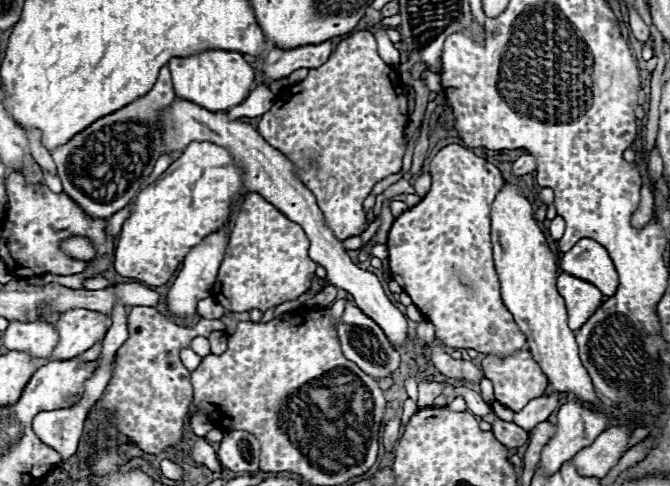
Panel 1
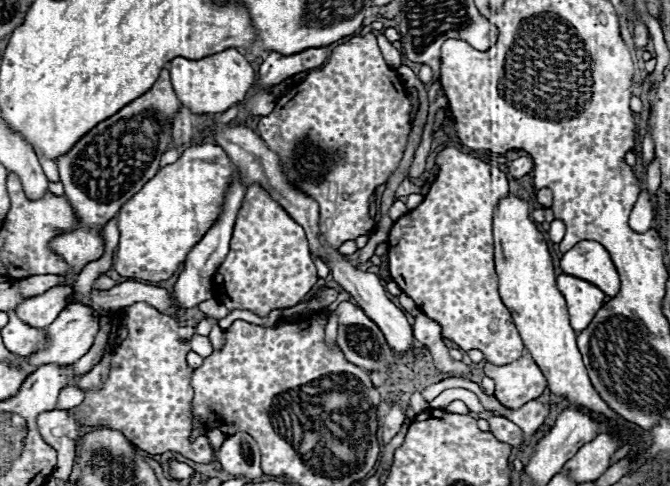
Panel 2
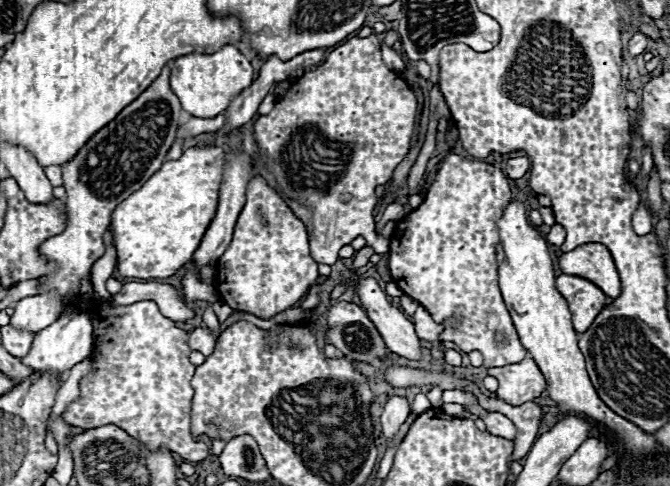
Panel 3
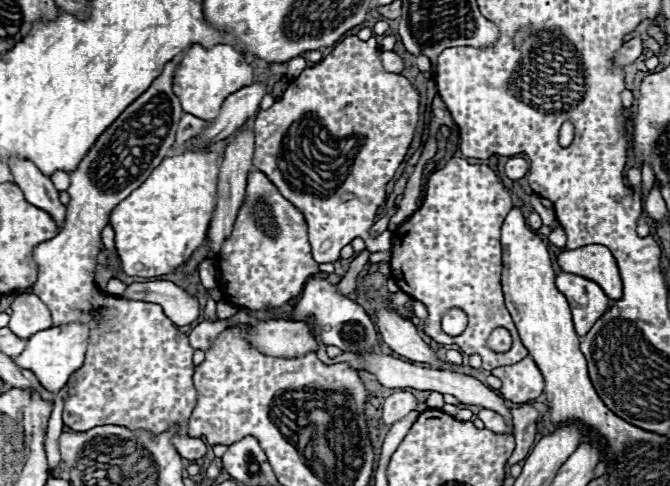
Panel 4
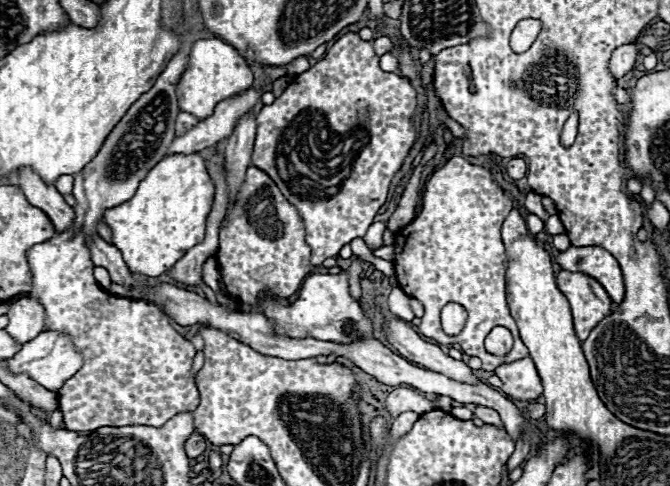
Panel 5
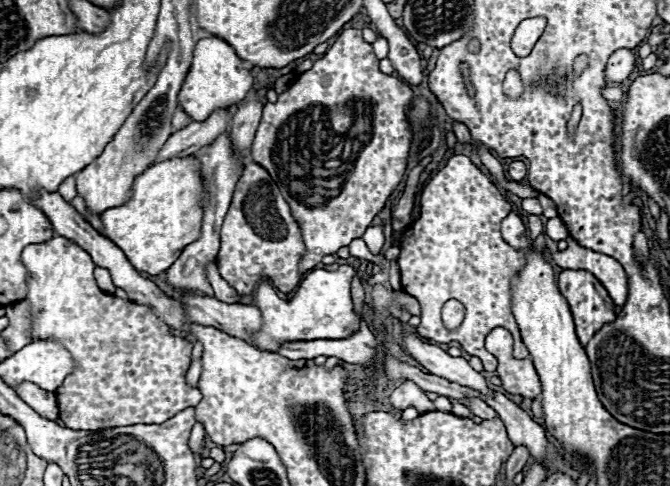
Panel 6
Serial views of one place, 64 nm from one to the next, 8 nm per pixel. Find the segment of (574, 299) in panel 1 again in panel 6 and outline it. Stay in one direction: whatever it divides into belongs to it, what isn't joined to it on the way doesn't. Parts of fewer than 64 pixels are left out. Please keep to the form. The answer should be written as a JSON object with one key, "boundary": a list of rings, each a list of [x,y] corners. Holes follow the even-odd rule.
{"boundary":[[[562,270],[558,276],[558,288],[560,288],[560,294],[570,304],[570,310],[572,310],[572,316],[576,322],[576,332],[578,332],[578,338],[584,346],[592,340],[592,336],[604,324],[610,324],[616,320],[616,310],[614,310],[616,306],[614,306],[612,298],[608,296],[608,292],[600,284],[600,280],[594,274],[590,274],[588,270]]]}

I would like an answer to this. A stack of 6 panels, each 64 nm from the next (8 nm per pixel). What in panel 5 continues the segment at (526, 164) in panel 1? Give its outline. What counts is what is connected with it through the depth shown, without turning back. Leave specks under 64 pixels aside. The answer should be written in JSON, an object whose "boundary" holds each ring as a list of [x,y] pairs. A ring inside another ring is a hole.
{"boundary":[[[514,158],[514,160],[510,160],[510,162],[508,162],[506,170],[508,170],[510,178],[520,180],[520,178],[524,178],[524,176],[526,176],[526,162],[524,162],[522,158]]]}

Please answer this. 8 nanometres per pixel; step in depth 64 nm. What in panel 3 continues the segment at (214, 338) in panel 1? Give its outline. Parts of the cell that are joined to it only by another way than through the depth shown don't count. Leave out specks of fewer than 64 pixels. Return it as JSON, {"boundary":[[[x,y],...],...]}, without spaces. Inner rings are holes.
{"boundary":[[[209,304],[203,314],[203,322],[214,332],[216,339],[220,335],[220,322]]]}

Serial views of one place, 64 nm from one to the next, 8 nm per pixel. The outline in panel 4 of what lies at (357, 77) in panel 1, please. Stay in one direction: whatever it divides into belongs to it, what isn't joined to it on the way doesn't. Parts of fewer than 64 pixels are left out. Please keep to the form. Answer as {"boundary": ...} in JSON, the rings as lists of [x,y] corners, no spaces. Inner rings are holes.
{"boundary":[[[376,38],[340,40],[322,62],[306,68],[268,110],[256,114],[254,166],[262,170],[282,196],[304,214],[312,256],[318,264],[336,262],[340,250],[354,238],[362,238],[370,252],[391,249],[393,233],[381,243],[381,236],[371,237],[370,226],[374,224],[380,204],[386,200],[386,184],[392,180],[412,144],[416,122],[418,92],[404,76],[382,68]]]}

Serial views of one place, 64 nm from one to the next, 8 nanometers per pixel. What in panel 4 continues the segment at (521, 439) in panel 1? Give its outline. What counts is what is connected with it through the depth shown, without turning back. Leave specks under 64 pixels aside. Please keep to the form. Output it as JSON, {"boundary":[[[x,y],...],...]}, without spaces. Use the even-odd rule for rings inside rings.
{"boundary":[[[482,408],[480,412],[478,412],[478,418],[486,424],[486,428],[488,430],[492,430],[492,432],[498,432],[498,434],[512,434],[512,430],[508,428],[508,424],[502,420],[502,416],[498,414],[498,412],[494,412],[494,410],[486,410],[486,408]]]}

